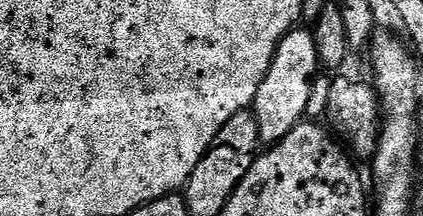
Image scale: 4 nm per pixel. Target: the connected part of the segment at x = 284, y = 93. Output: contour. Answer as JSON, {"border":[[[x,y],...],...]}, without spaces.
{"border":[[[295,26],[278,43],[272,57],[272,65],[256,89],[252,114],[258,126],[258,138],[263,144],[273,145],[288,137],[297,123],[307,118],[306,110],[310,107],[310,82],[314,74],[320,71],[316,42],[313,41],[313,30]]]}

